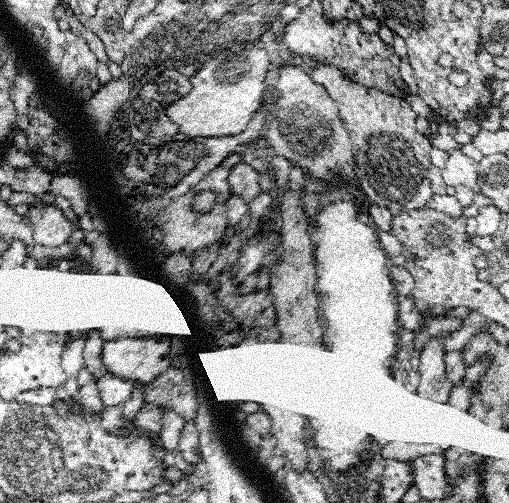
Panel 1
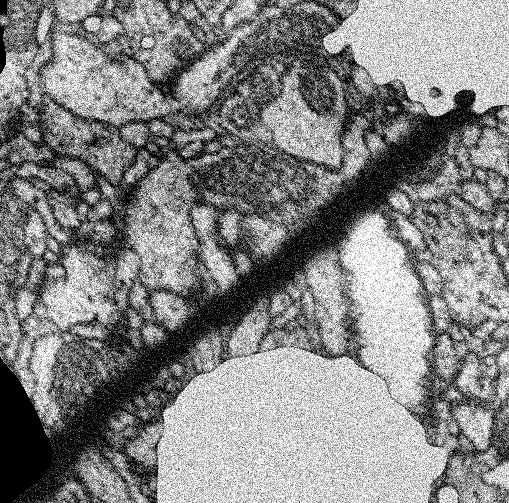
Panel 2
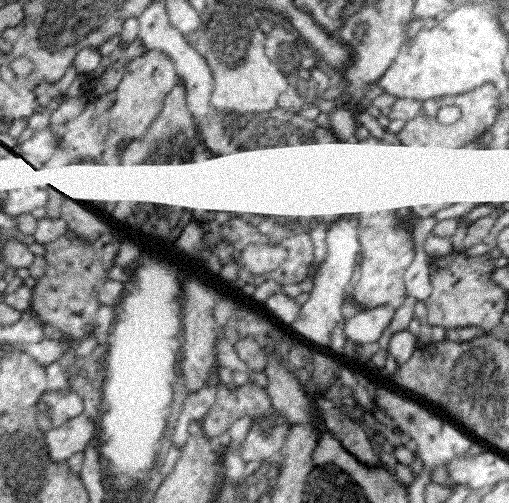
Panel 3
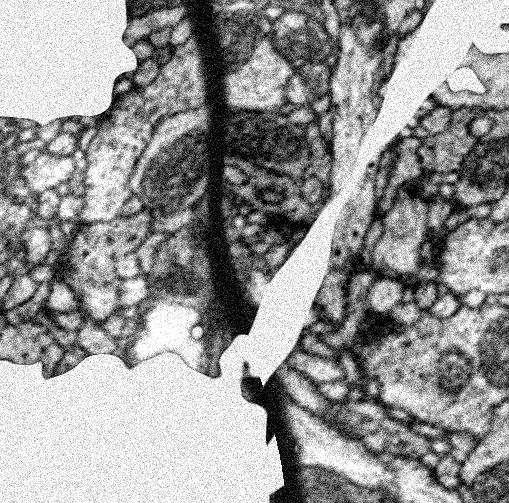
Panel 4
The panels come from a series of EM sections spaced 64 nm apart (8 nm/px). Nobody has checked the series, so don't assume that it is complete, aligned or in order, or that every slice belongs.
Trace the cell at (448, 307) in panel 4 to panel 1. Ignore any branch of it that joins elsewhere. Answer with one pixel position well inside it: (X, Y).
(116, 393)

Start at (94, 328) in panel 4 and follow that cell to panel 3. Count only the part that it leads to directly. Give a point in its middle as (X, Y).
(56, 379)

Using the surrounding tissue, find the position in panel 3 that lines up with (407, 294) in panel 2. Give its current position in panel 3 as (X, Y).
(130, 316)

